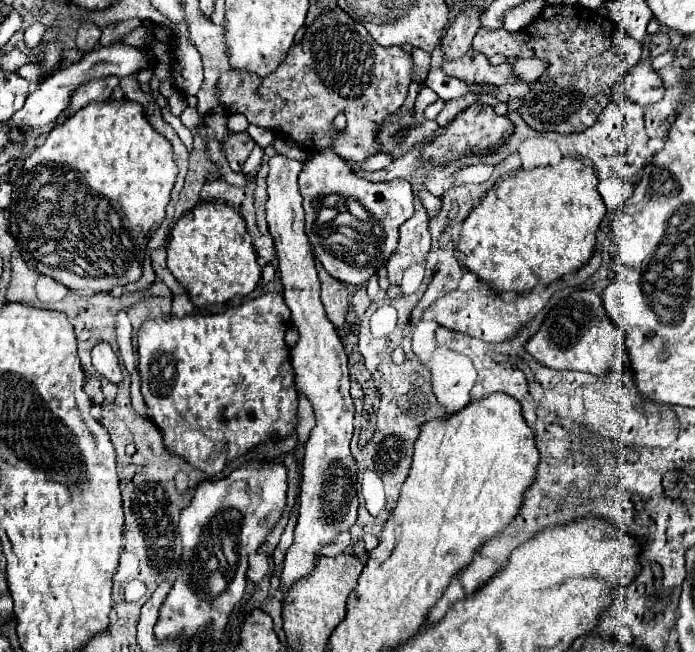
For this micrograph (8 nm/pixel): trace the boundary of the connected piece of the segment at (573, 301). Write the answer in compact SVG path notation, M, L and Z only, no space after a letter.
M576 290L548 312L542 328L526 344L526 350L540 364L554 370L578 370L602 376L614 370L614 360L624 350L624 334L610 320L600 294L594 290Z

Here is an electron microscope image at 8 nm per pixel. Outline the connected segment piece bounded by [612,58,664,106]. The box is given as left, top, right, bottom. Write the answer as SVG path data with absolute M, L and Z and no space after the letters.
M646 58L644 62L638 62L632 72L624 78L624 82L620 84L622 94L614 94L612 102L618 104L624 96L640 106L646 104L654 104L664 96L664 88L662 88L662 80L660 76L654 72L654 68L650 66L652 58Z

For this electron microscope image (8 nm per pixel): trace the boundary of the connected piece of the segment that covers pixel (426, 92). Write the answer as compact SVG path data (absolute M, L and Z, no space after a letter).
M422 86L422 90L420 90L420 94L418 94L418 98L416 98L416 108L418 110L424 110L426 106L430 106L430 104L434 104L438 100L438 94L434 92L434 90L430 90L428 86Z

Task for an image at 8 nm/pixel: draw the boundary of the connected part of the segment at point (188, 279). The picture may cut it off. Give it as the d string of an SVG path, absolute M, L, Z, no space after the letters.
M202 202L188 210L172 228L166 266L188 292L196 308L224 304L234 296L248 296L260 282L260 266L246 224L234 208L222 202Z

